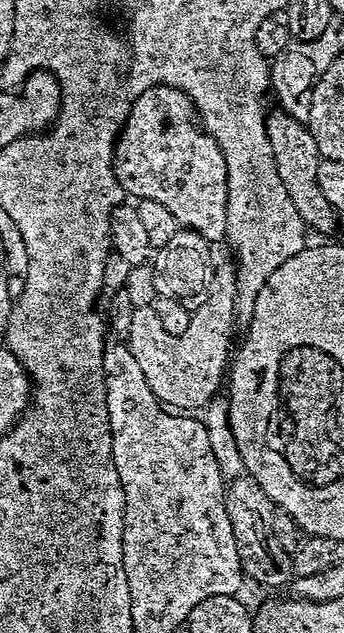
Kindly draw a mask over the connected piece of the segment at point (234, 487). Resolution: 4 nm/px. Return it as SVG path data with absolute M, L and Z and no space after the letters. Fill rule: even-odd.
M249 476L235 478L226 486L223 495L223 506L229 515L229 527L233 527L233 539L237 543L237 555L243 568L244 578L256 581L259 585L268 585L269 588L275 589L278 585L286 586L292 580L291 572L291 554L283 550L277 542L271 537L271 528L273 527L273 511L275 504L261 491L261 487L256 481Z

